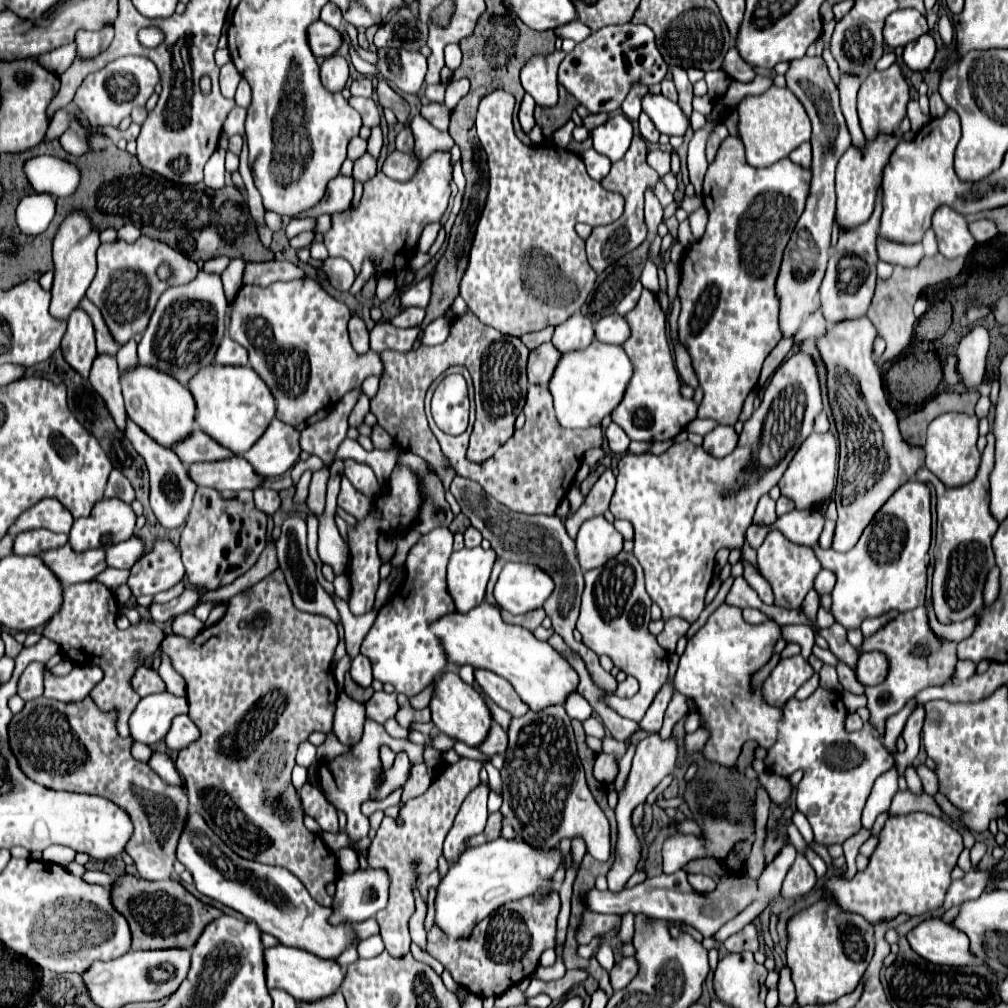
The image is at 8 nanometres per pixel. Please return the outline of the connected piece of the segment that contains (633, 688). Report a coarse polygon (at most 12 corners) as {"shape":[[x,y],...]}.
{"shape":[[628,676],[618,684],[616,696],[630,698],[638,692],[638,680]]}

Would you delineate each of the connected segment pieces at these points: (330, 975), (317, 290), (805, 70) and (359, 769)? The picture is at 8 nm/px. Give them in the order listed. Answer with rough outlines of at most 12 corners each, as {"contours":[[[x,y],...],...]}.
{"contours":[[[282,944],[264,950],[268,988],[298,1002],[340,990],[344,968]],[[314,278],[242,286],[230,338],[296,426],[380,354]],[[822,56],[792,60],[812,120],[812,182],[776,280],[780,328],[816,310],[834,226],[834,172],[850,146]],[[366,718],[360,742],[324,764],[326,800],[348,818],[352,842],[368,836],[380,746],[404,746]]]}

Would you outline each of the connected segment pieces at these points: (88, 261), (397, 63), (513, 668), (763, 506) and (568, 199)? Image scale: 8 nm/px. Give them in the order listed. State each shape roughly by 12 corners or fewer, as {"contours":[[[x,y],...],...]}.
{"contours":[[[72,212],[54,238],[50,312],[68,320],[96,274],[98,232]],[[380,48],[378,72],[416,94],[426,58],[406,48]],[[482,602],[430,624],[450,664],[496,672],[532,712],[580,678]],[[764,494],[754,512],[754,524],[776,520],[774,500]],[[482,98],[490,190],[460,296],[486,326],[558,326],[596,284],[584,240],[624,198],[522,144]]]}

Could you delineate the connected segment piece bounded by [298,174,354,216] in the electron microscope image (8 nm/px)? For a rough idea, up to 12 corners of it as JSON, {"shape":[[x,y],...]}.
{"shape":[[338,174],[312,210],[298,216],[346,212],[354,178]]}

